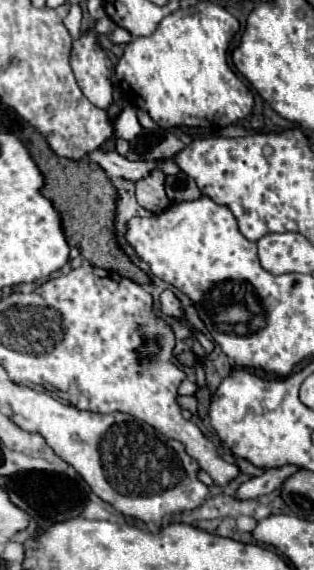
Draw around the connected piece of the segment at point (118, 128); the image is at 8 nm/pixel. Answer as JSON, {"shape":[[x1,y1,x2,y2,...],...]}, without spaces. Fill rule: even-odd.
{"shape":[[126,104,114,122,114,134,124,140,134,140,140,134,140,130,142,130,142,126,136,118,136,108,132,104]]}

